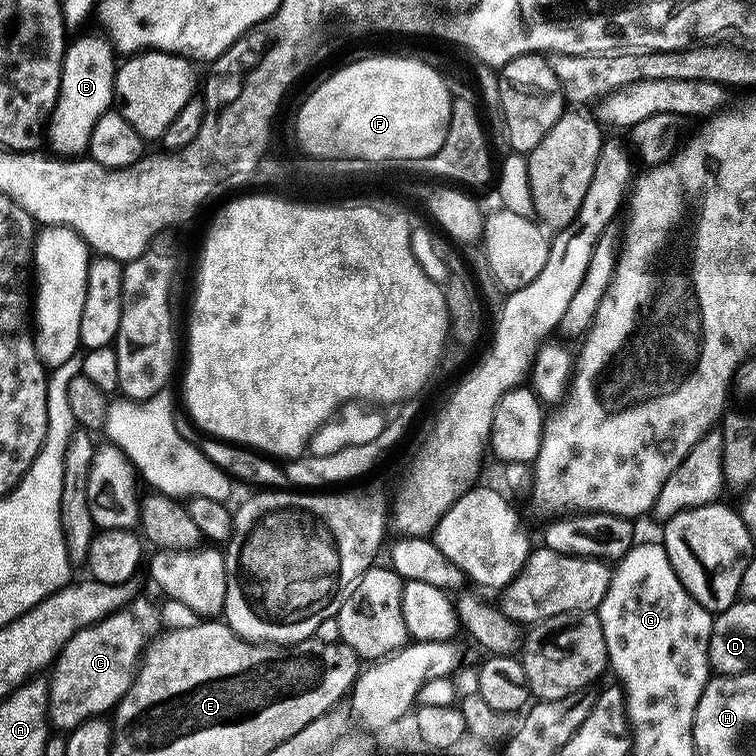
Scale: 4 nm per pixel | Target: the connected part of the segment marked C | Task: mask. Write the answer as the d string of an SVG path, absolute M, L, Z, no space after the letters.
M133 598L119 611L103 616L97 624L78 630L58 653L48 680L48 718L53 729L71 730L83 720L103 717L127 694L142 663L146 641L162 628L154 604L152 608L150 601L140 599Z

